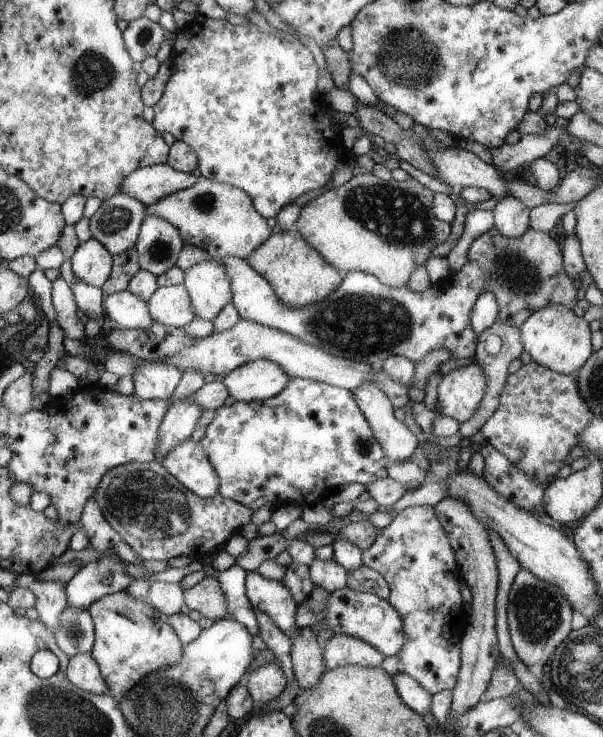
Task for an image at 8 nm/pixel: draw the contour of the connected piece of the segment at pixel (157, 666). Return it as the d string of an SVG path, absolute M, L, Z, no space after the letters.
M121 591L104 596L101 600L90 605L87 610L93 621L95 635L94 645L89 654L98 664L102 679L108 686L107 692L118 702L138 682L141 682L142 678L181 660L183 644L180 636L176 636L177 632L156 616L156 610L150 607L146 601L137 600L128 592Z

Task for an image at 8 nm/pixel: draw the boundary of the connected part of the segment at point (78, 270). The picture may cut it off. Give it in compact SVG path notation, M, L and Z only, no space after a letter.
M98 240L80 243L71 261L76 279L85 284L101 288L110 279L113 257Z

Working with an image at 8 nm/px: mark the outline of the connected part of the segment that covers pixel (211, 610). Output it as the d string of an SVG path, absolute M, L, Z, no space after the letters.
M206 575L199 584L186 590L184 594L184 603L192 613L213 621L221 621L226 617L224 594L215 577Z

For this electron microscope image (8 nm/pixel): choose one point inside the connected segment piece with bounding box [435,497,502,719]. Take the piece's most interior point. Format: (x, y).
(480, 648)

